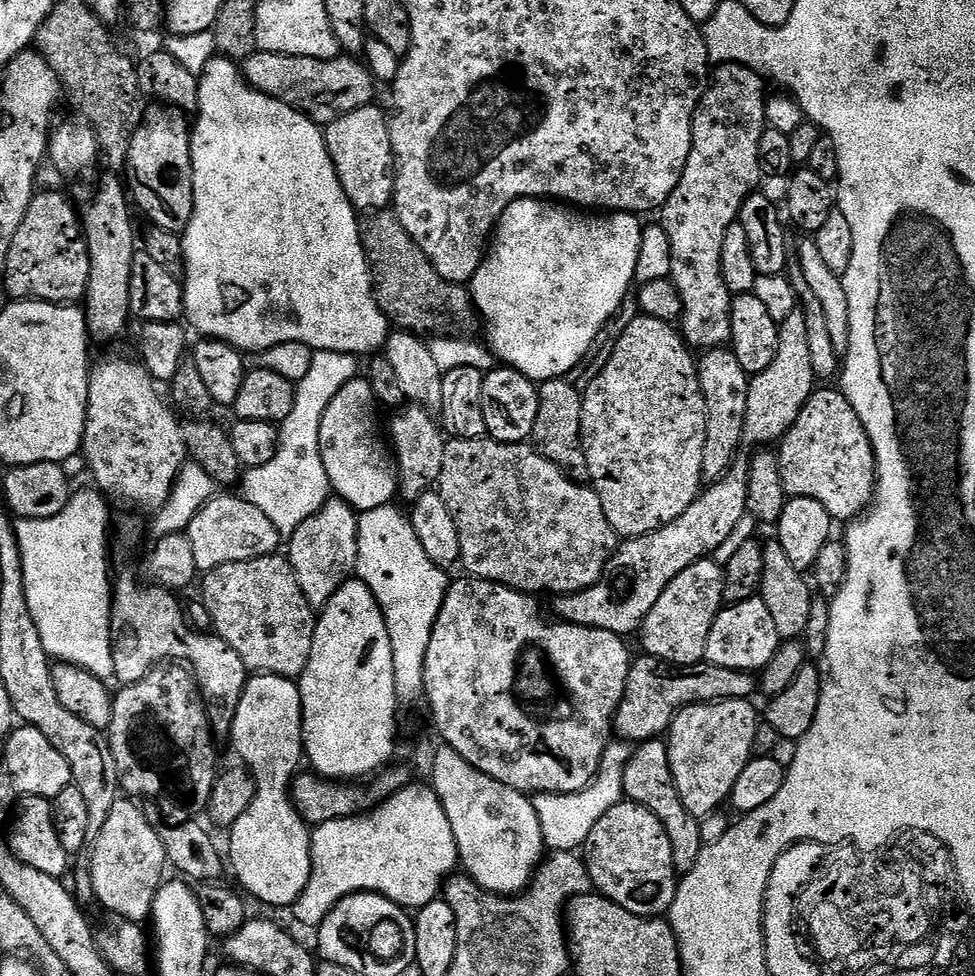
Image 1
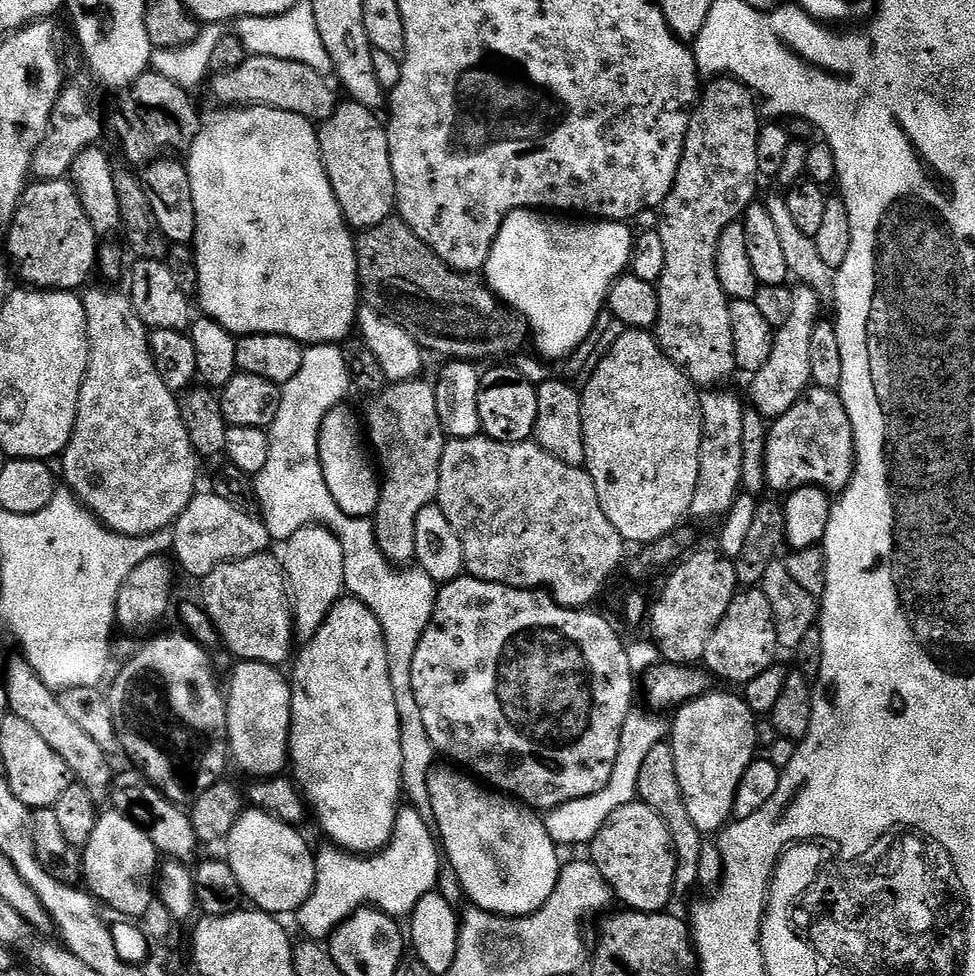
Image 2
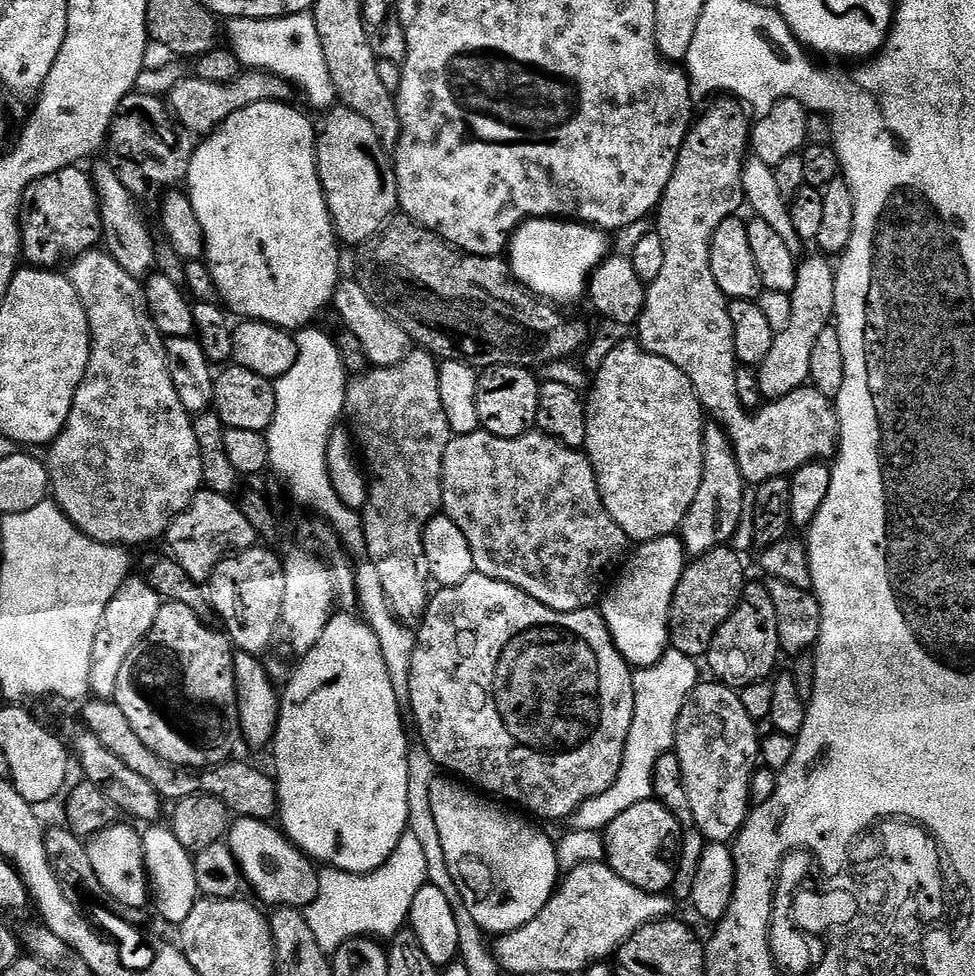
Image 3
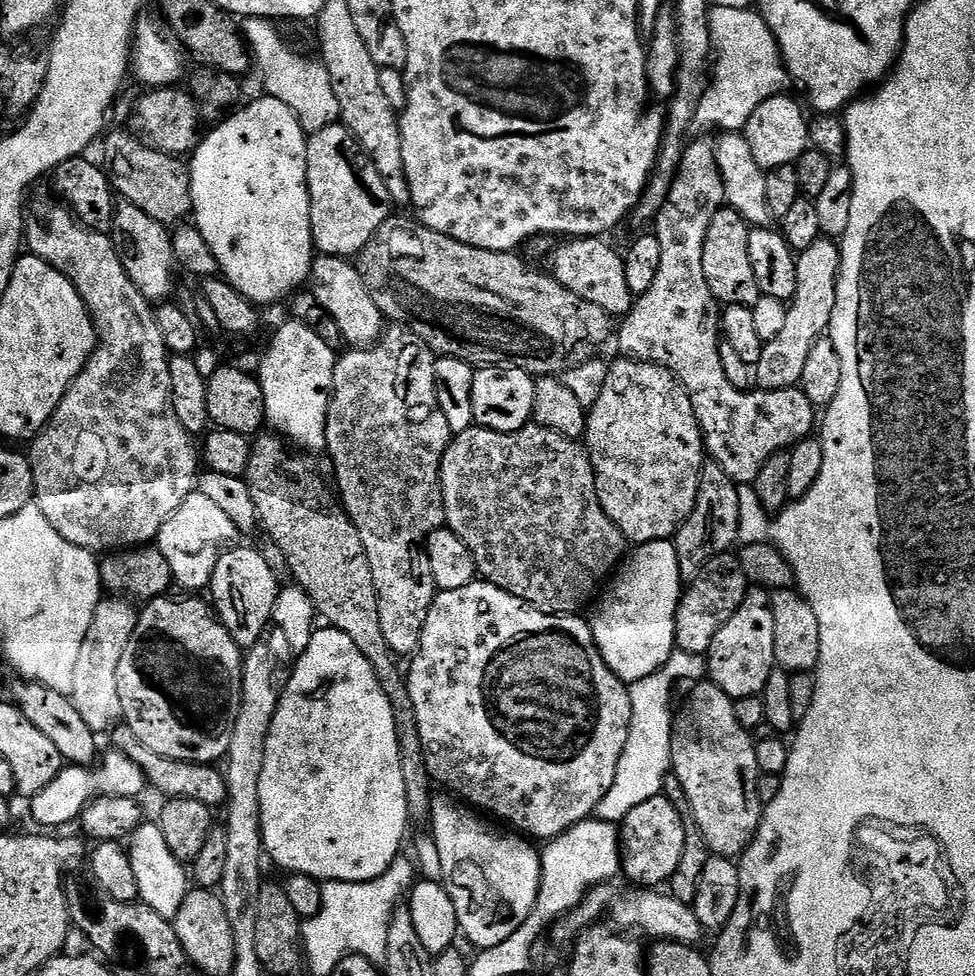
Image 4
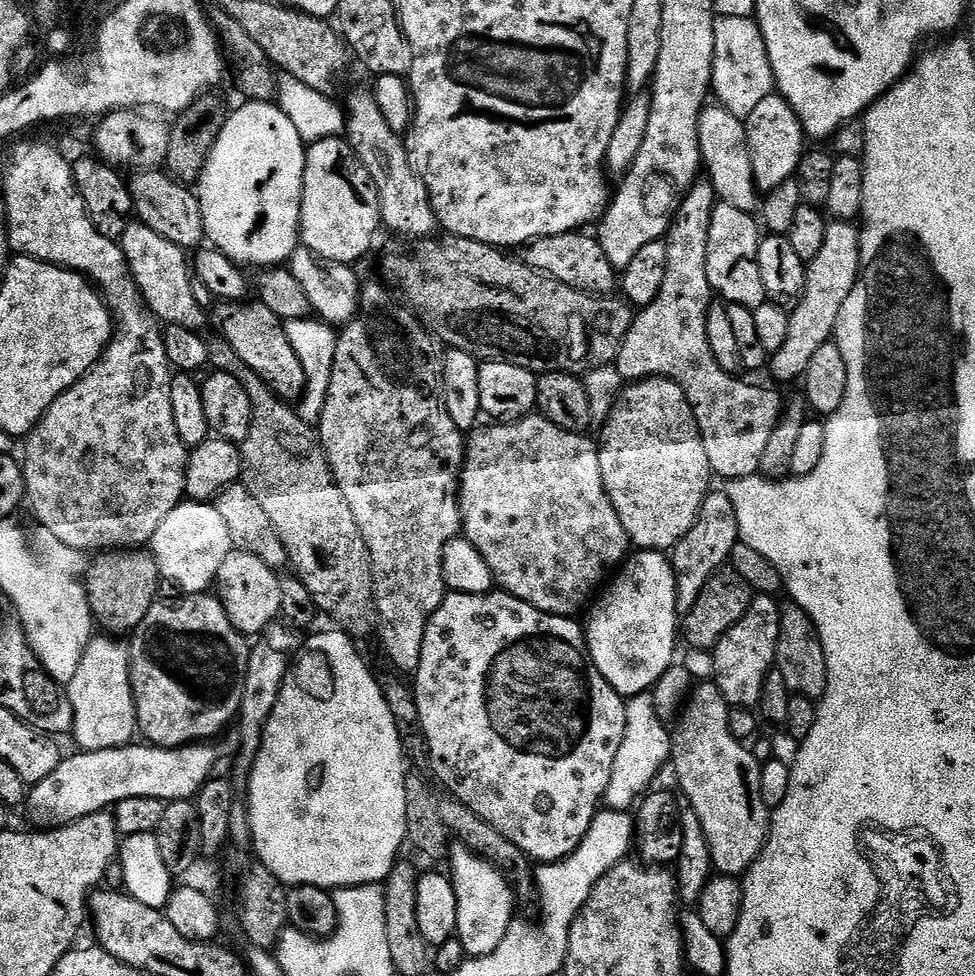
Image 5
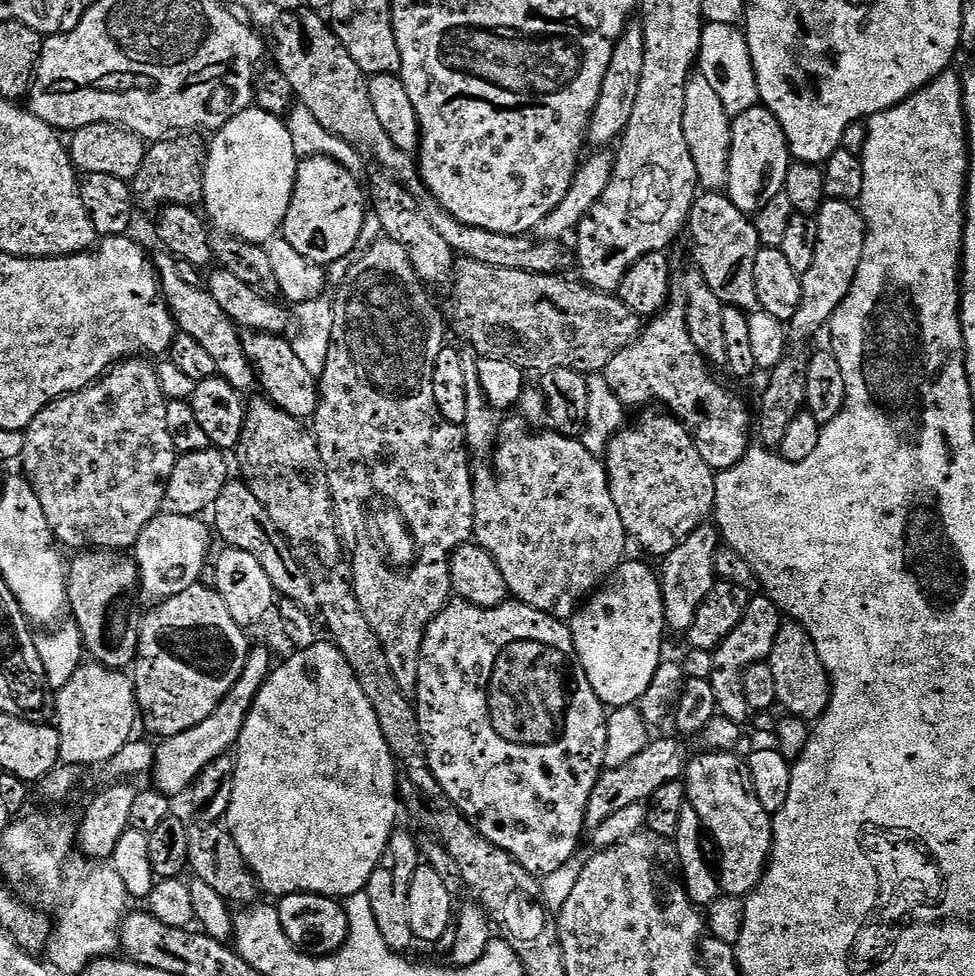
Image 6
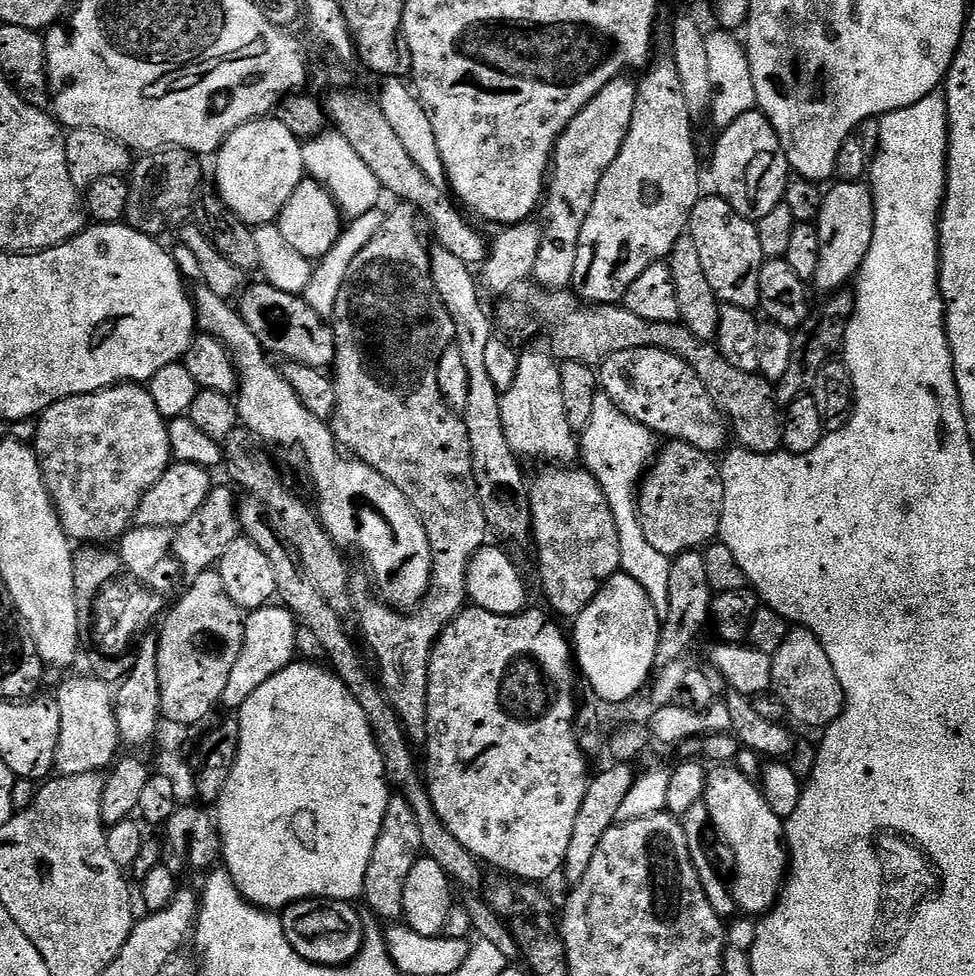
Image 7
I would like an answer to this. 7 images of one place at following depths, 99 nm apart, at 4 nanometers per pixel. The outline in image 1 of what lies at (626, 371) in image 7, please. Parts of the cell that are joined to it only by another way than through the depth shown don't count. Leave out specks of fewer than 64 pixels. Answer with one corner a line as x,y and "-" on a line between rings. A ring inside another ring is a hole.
717,64
711,69
692,119
692,145
690,158
686,158
686,170
682,170
682,178
678,186
674,186
674,194
670,194
670,198
658,212
659,223
664,225
670,240
670,279
681,298
678,328
684,343
692,350
722,348
732,339
730,310
734,294
722,278
722,238
726,230
737,223
741,206
748,196
757,191
759,184
756,183
762,180
758,142
762,142
766,127
766,95
764,96
763,83
765,81
757,73
742,64
-
820,386
813,391
812,396
806,402
806,406
802,406
802,414
798,414
798,418
794,418
794,426
790,426
790,430
784,435
783,440
778,444
778,466
782,472
782,486
786,490
789,498
797,496
798,498
814,498
814,502
822,502
822,506
826,506
826,510
832,515
833,521
851,522
861,515
871,505
873,495
876,490
876,455
872,450
866,430
860,424
858,414
854,410
854,406
850,406
850,402
845,398
843,391
837,390
832,386

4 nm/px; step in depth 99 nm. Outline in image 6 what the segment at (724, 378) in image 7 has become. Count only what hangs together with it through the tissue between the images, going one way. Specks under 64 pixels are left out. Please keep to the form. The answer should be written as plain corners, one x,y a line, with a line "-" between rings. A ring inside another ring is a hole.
463,258
454,264
456,301
452,304
450,320
456,323
456,332
477,352
477,357
502,358
514,362
525,373
543,374
559,368
573,368
585,374
600,374
609,362
642,333
641,317
630,306
620,301
619,295
599,292
583,282
575,284
563,280
563,275
543,276
526,270
506,270
502,266
486,266

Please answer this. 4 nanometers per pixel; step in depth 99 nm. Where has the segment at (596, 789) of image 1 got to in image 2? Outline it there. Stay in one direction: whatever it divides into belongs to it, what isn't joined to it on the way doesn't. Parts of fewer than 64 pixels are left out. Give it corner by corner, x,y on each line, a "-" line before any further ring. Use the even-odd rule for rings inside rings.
652,710
643,711
632,711
622,726
622,738
618,742
618,758
614,766
614,774
610,774
610,782
606,782
606,786
598,790
598,794
590,794
586,798
559,804
557,808
551,809
543,817
546,830
549,831
550,838
557,846
564,846
564,844
591,845
598,830
606,826
610,814
614,814
614,810
633,803
637,799
638,774
642,774
642,762
646,762
646,754
650,754
654,746
665,743
670,732
666,720
664,724
663,718
660,717
663,715

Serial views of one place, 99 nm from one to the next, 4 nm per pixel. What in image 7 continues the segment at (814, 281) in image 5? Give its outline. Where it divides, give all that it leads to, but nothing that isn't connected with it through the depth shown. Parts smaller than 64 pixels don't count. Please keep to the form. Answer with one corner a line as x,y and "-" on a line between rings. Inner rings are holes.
842,180
833,183
832,189
823,193
824,201
820,213
815,218
815,226
820,239
818,254
818,270
814,277
814,285
823,294
831,294
843,289
844,284
859,273
862,262
870,250
870,242
874,238
876,223
874,222
874,198
872,189
867,183
859,180

